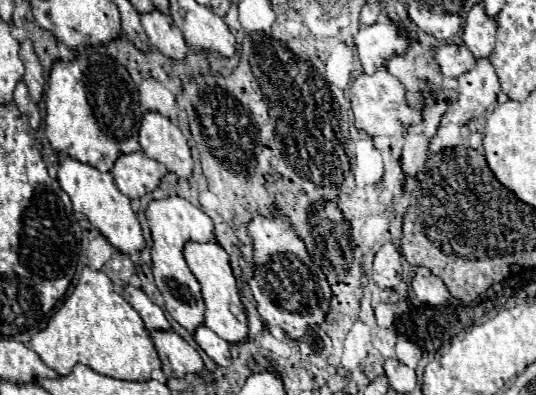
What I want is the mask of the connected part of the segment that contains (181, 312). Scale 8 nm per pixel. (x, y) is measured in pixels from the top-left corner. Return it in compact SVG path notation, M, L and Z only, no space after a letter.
M166 197L166 199L154 199L148 203L146 209L146 219L152 231L152 275L154 275L154 283L160 289L164 301L166 301L166 311L190 333L204 321L204 301L200 295L200 285L196 281L196 277L190 273L184 257L182 257L182 249L186 241L210 241L214 239L214 225L212 219L200 211L198 207L194 207L190 201L182 199L182 197Z

